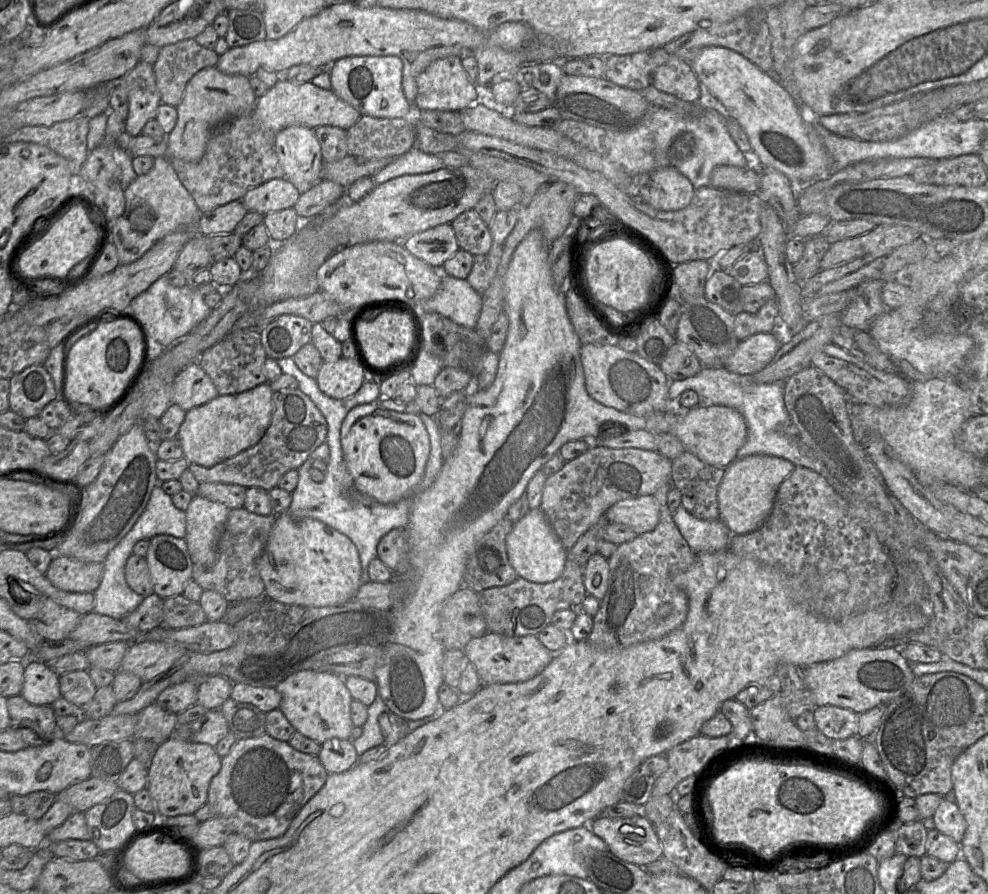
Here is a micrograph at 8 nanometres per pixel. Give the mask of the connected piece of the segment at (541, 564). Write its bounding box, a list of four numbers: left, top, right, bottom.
[506,508,568,583]

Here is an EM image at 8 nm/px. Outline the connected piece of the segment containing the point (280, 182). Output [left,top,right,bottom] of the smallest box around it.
[240,178,302,215]

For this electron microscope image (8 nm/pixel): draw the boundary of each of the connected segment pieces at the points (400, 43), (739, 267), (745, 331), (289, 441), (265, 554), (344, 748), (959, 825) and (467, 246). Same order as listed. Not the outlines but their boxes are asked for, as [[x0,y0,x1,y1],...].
[[216,1,537,106],[727,249,768,286],[734,299,779,341],[189,389,327,491],[257,512,363,607],[317,738,359,773],[931,798,967,844],[450,208,492,256]]

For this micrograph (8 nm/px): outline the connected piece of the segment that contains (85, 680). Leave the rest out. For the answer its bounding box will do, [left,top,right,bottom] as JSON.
[60,670,97,710]

